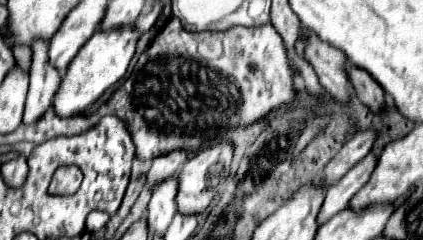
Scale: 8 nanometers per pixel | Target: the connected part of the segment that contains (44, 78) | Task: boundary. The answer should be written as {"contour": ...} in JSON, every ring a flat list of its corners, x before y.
{"contour":[[33,42,33,64,31,64,31,84,23,112,23,124,35,124,51,106,51,98,61,84,61,74,47,64,47,42]]}

